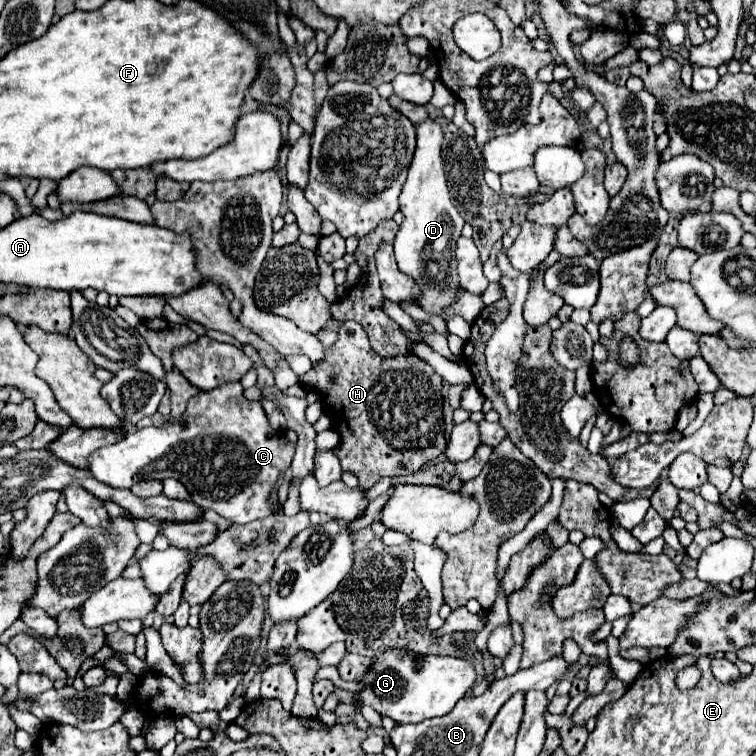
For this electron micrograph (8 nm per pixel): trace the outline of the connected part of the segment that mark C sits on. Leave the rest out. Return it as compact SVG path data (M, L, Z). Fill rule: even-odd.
M230 381L212 391L204 391L192 397L186 409L186 425L168 423L162 429L144 427L128 433L124 439L116 441L110 447L94 451L88 457L88 471L94 475L94 479L114 489L130 489L138 481L162 481L166 477L174 477L184 483L184 487L190 491L190 501L196 503L200 509L214 509L232 523L250 523L254 519L264 519L274 513L268 503L268 495L278 475L288 469L292 455L294 445L284 439L284 433L282 439L278 439L278 431L268 425L262 405L258 401L248 401L242 395L240 381Z

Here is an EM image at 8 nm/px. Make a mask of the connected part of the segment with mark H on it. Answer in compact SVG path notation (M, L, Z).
M346 321L338 329L336 343L326 349L320 363L306 375L298 377L298 383L308 391L318 393L322 399L324 415L330 417L332 429L340 435L340 445L334 449L344 471L354 473L362 489L370 489L382 477L410 475L432 463L444 453L444 419L442 419L442 379L434 369L416 355L398 355L396 359L384 359L376 355L368 343L366 331L356 321Z

